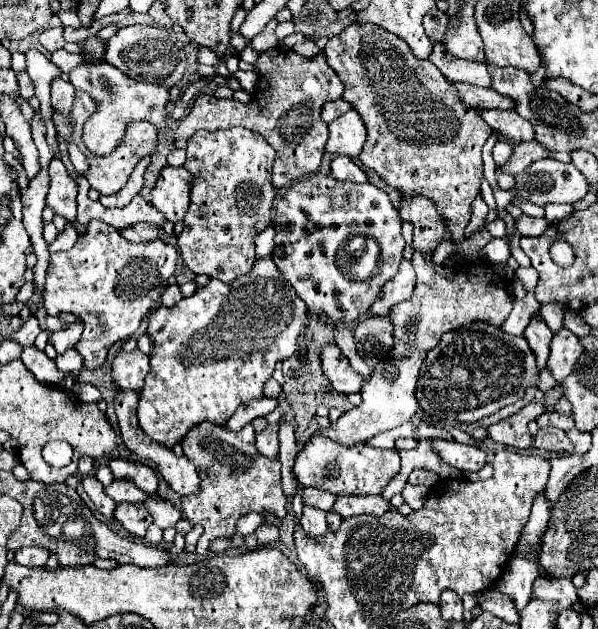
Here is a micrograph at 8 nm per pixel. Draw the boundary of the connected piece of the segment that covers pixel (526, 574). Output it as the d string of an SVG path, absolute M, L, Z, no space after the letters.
M535 547L531 553L535 555L533 559L525 559L525 557L513 557L513 561L509 561L509 567L505 569L505 575L501 575L501 579L497 581L497 587L501 593L509 595L515 601L517 611L521 607L525 607L525 603L529 603L531 599L531 587L533 581L539 577L539 549Z

